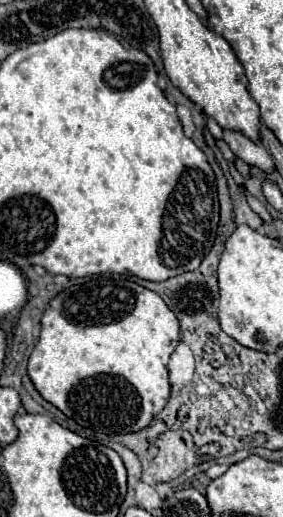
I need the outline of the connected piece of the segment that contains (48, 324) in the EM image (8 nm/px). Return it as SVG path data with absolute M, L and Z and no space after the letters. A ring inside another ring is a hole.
M100 275L100 277L92 277L82 285L74 285L62 293L58 293L46 307L44 317L42 317L42 333L40 339L28 359L28 375L34 383L34 387L38 389L38 393L52 405L56 405L66 417L74 419L78 425L82 427L90 427L94 431L106 433L106 435L118 435L118 433L134 433L140 431L144 427L150 425L150 421L166 407L168 399L170 399L170 381L168 381L168 359L170 353L176 349L180 341L180 325L176 315L168 309L168 305L162 301L160 295L156 295L150 289L144 289L142 285L134 283L134 281L122 281L122 277L114 277L114 275Z

